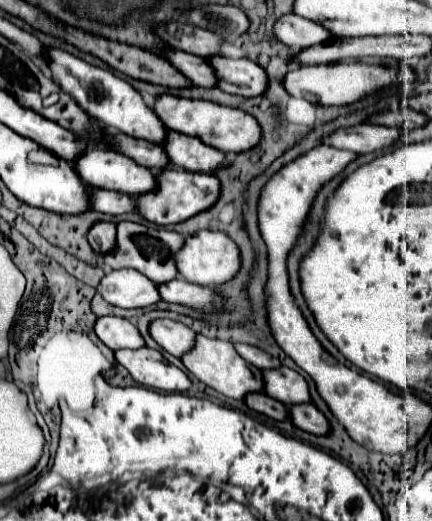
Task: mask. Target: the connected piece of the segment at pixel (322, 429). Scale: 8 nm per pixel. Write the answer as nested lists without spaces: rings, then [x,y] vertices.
[[[311,403],[289,405],[289,419],[293,421],[293,425],[297,425],[299,429],[303,429],[307,433],[313,433],[313,435],[327,435],[329,433],[327,419]]]

